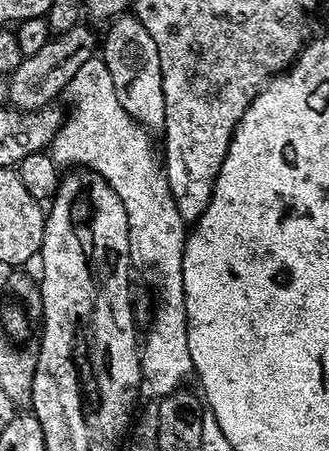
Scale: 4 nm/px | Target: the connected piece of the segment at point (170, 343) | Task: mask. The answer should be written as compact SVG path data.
M94 58L81 66L81 70L68 82L66 96L71 103L71 113L68 111L60 124L49 155L60 169L78 166L88 172L96 172L115 191L117 198L121 198L121 206L125 206L125 214L129 218L132 265L136 269L144 268L159 291L151 329L147 332L147 340L145 336L141 344L139 365L146 391L148 388L152 397L162 398L182 389L195 371L189 354L183 285L183 251L189 228L173 202L157 148L155 152L151 145L152 137L129 115L125 106L121 106L117 90L113 87L113 77L109 75L109 66L105 66L102 58Z

